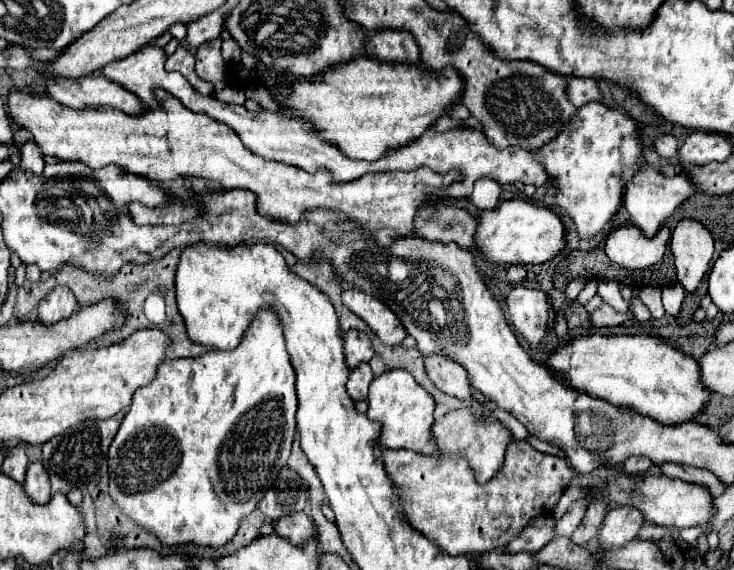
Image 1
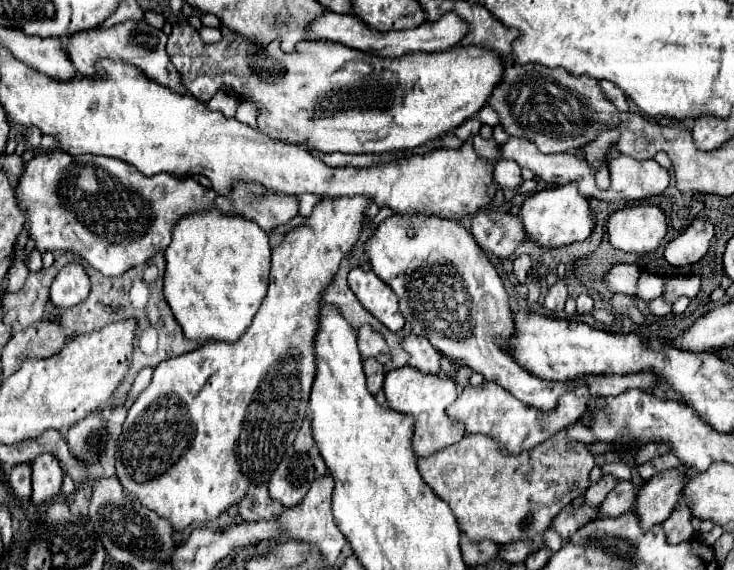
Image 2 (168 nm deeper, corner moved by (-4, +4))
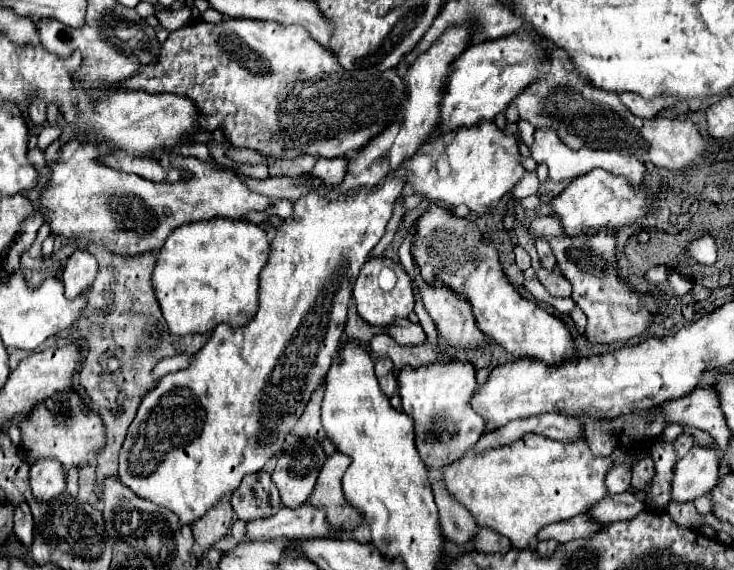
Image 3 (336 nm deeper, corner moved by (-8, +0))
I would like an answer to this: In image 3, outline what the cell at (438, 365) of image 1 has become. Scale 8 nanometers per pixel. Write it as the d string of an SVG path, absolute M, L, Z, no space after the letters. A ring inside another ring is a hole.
M397 318L397 322L385 326L385 332L389 336L393 336L399 344L421 344L425 340L423 328L415 322L411 322L409 318L405 318L405 320Z

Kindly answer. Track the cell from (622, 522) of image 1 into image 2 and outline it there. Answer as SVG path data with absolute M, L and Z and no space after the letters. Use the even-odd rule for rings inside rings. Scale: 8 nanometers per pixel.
M663 472L647 480L635 500L635 514L639 518L639 528L649 532L651 528L663 524L669 518L671 510L675 508L685 476L677 472Z

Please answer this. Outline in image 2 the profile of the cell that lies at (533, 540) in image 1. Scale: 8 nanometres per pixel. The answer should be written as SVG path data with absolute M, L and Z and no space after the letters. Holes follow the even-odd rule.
M569 504L559 512L557 518L553 518L549 530L557 532L563 538L569 538L569 536L573 536L573 532L579 530L579 526L595 520L597 512L599 512L599 508L591 508L585 504L583 506L571 506Z

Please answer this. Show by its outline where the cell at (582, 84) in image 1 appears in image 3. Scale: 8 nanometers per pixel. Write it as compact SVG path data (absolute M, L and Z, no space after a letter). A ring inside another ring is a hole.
M623 92L619 98L639 118L655 118L661 110L667 110L677 104L673 102L673 98L669 98L669 102L665 102L665 98L657 98L657 102L645 102L645 98L641 98L639 94L629 94L629 92Z

